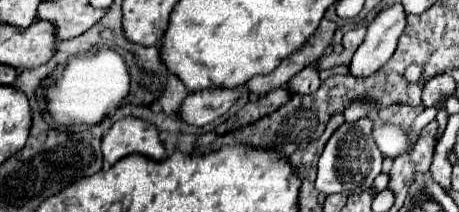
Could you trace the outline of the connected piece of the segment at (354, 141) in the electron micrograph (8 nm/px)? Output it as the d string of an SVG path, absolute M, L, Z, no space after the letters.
M360 118L356 122L344 122L336 128L330 140L324 146L324 152L318 160L318 178L316 188L326 194L360 194L370 188L374 178L380 174L382 160L380 150L376 150L376 142L372 142L374 122L370 118Z

